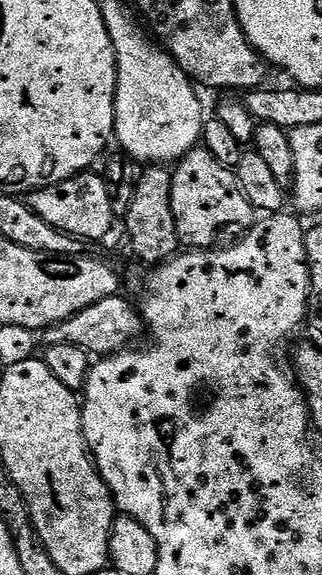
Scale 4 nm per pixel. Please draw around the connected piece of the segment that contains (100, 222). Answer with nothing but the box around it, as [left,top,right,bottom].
[28,171,116,243]

